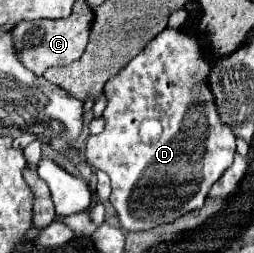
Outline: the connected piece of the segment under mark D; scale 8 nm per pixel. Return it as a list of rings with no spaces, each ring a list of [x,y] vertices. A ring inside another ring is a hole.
[[[164,29],[104,85],[108,95],[108,107],[104,111],[106,129],[100,135],[88,137],[86,161],[112,179],[110,203],[126,231],[154,229],[200,209],[210,187],[232,165],[236,139],[232,137],[232,129],[224,125],[216,113],[214,97],[206,81],[208,67],[210,61],[206,59],[198,37],[186,35],[178,29]]]

